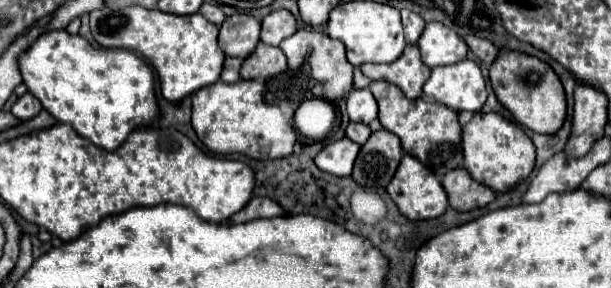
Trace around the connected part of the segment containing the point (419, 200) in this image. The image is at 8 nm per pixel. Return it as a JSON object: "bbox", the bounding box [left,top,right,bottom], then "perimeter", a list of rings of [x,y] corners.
{"bbox":[388,154,448,220],"perimeter":[[[404,154],[392,182],[388,184],[388,194],[398,206],[398,210],[408,218],[408,220],[428,220],[428,218],[438,218],[446,212],[448,208],[448,198],[442,188],[442,184],[436,180],[436,176],[420,162],[414,160],[414,156]]]}

